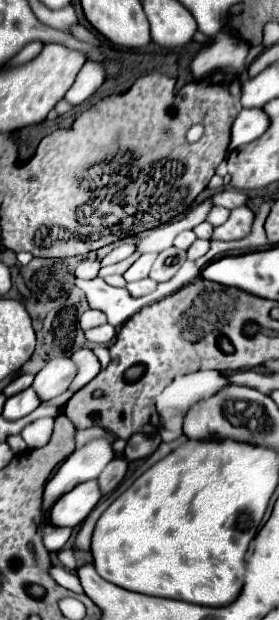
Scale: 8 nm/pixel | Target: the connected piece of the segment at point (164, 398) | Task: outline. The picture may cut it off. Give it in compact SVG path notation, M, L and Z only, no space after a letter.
M197 371L183 377L175 377L157 397L161 439L173 441L181 437L181 425L187 407L199 403L199 399L207 399L207 395L213 395L223 385L229 385L229 381L219 371Z

